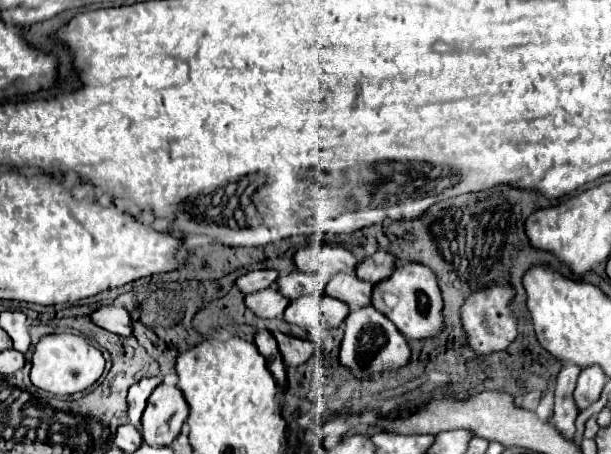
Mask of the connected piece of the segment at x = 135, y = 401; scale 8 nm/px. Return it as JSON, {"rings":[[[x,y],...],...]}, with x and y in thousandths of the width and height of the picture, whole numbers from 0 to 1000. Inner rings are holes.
{"rings":[[[234,833],[224,846],[218,846],[211,855],[211,872],[208,872],[208,890],[211,890],[211,930],[231,947],[231,912],[237,903],[241,877],[247,872],[247,863],[260,850],[264,833]]]}

